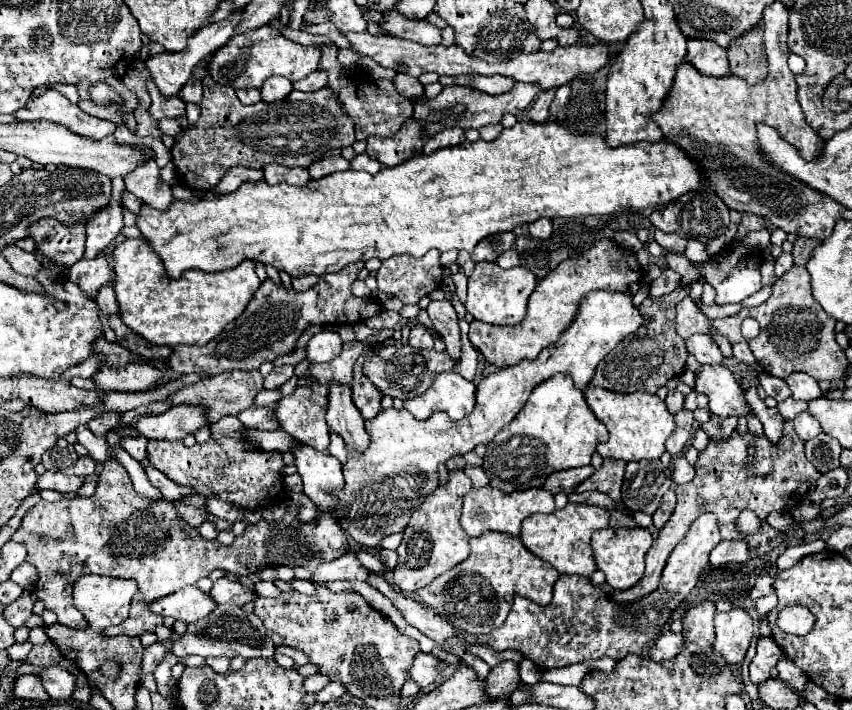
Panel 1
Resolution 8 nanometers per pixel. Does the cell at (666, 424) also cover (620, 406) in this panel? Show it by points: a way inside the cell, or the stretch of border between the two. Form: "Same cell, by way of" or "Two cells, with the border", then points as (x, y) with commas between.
Same cell, by way of (644, 410)

